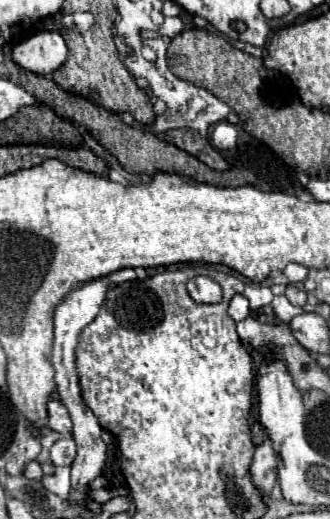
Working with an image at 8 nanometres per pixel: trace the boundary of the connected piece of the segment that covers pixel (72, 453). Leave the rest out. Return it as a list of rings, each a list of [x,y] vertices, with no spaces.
[[[60,439],[50,449],[50,459],[56,467],[68,467],[76,459],[76,443],[74,439]]]

